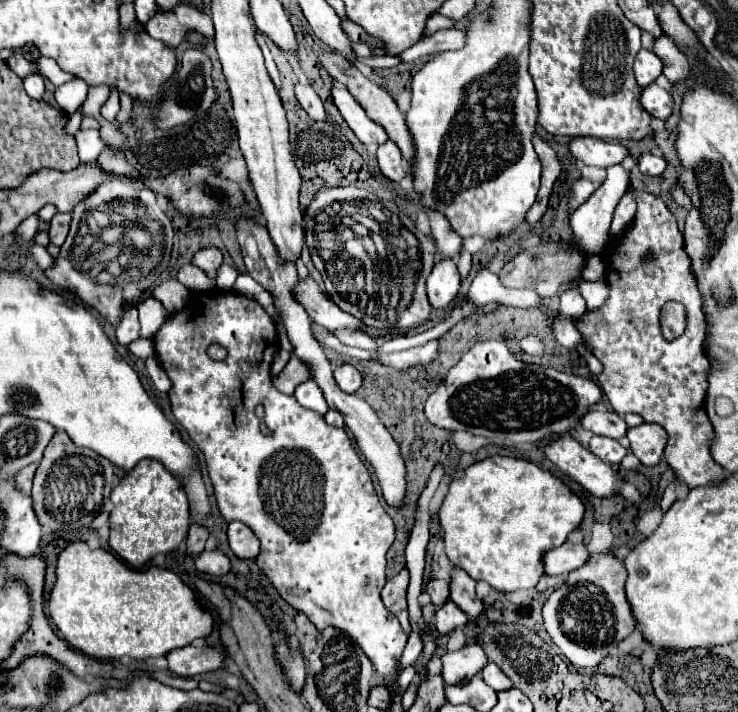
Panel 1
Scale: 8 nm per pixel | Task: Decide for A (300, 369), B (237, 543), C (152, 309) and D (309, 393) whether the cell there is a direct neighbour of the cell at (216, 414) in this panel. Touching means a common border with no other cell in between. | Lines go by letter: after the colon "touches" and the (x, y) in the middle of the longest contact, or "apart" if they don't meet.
A: touches (278, 389)
B: touches (251, 531)
C: touches (160, 325)
D: touches (306, 406)

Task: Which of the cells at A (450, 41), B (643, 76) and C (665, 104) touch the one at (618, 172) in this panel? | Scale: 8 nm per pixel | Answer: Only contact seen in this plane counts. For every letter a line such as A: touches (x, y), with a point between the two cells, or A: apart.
A: apart
B: apart
C: apart

